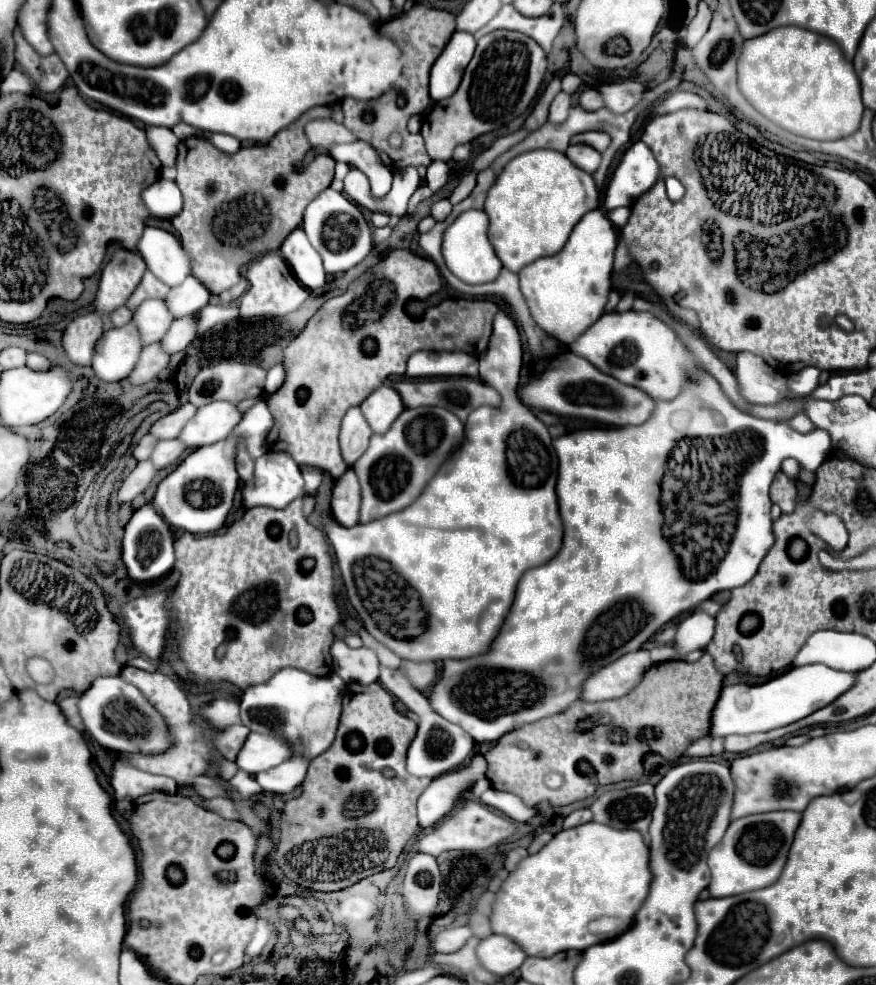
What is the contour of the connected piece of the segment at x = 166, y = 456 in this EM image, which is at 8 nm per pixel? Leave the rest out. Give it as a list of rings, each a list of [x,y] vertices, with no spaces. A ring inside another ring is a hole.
[[[163,440],[155,446],[149,460],[153,462],[153,466],[157,470],[161,470],[165,466],[175,464],[183,454],[185,454],[185,448],[183,448],[183,444],[179,444],[179,440]]]

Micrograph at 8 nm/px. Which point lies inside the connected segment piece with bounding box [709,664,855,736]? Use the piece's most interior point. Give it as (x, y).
(741, 709)

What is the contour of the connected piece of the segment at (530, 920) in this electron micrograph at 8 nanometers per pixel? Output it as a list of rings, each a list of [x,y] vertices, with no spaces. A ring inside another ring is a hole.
[[[587,822],[571,830],[561,830],[537,854],[529,854],[513,872],[509,872],[503,886],[495,892],[489,924],[493,934],[511,938],[527,956],[549,958],[563,950],[583,952],[589,946],[613,940],[631,926],[643,896],[647,896],[649,882],[651,872],[647,872],[647,844],[639,832],[619,832],[603,824]]]

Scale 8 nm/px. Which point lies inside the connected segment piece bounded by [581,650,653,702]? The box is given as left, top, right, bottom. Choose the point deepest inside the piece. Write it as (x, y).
(616, 679)

